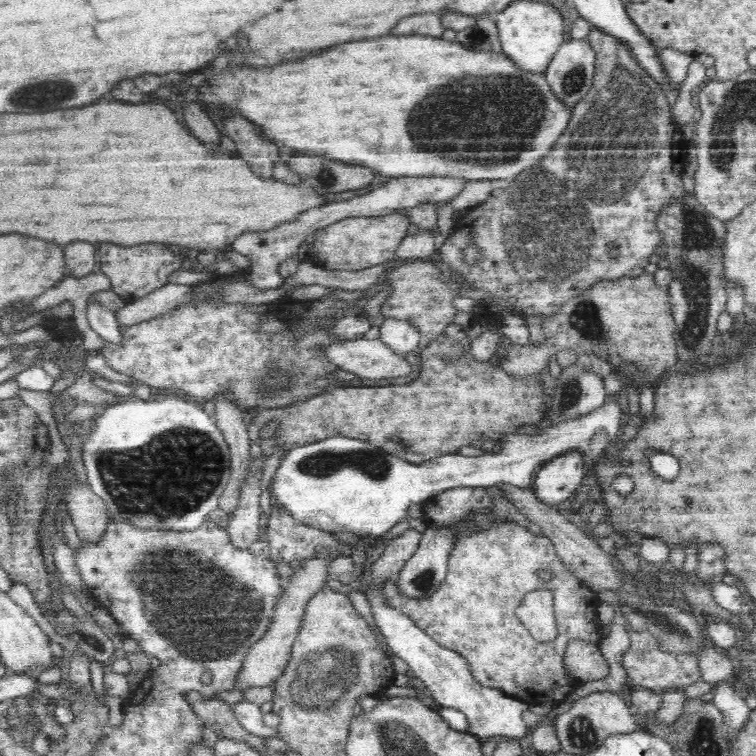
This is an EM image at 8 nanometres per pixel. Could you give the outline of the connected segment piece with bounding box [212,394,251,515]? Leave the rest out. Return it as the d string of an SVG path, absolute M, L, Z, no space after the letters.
M225 394L212 398L215 403L214 421L221 429L231 454L230 482L218 500L220 510L232 514L238 507L251 466L250 440L246 430L244 411Z

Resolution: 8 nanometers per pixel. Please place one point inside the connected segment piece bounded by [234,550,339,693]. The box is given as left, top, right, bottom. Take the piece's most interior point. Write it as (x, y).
(267, 660)

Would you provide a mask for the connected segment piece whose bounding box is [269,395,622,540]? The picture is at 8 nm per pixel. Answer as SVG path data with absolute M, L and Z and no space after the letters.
M616 395L608 397L602 406L596 407L593 411L547 427L538 434L536 434L537 428L510 432L500 438L498 442L500 446L491 445L483 455L444 454L424 462L424 464L405 462L386 452L382 447L355 438L346 436L323 438L294 448L294 454L290 454L290 458L286 458L286 462L282 462L269 487L269 492L274 495L272 503L286 508L296 520L315 529L352 539L372 536L375 539L383 540L383 536L390 532L391 528L406 518L408 508L412 504L423 505L428 498L446 490L465 486L510 485L518 490L532 492L535 488L534 470L550 459L566 451L580 451L586 462L592 462L601 457L608 448L609 442L616 440L619 433L622 409L616 399Z

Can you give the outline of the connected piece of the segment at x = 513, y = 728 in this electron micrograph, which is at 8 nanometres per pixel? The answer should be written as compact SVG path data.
M371 584L364 595L372 606L372 613L377 627L385 636L389 650L398 658L407 662L410 672L423 682L429 702L437 709L457 707L467 716L467 733L477 738L504 736L508 739L520 739L526 736L528 726L522 719L522 712L528 709L527 702L507 695L495 688L482 686L473 676L470 667L457 652L443 648L443 645L432 640L424 629L408 616L398 613L388 605L382 588Z

